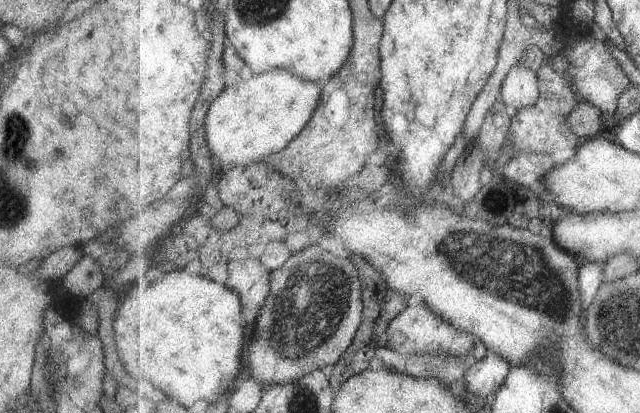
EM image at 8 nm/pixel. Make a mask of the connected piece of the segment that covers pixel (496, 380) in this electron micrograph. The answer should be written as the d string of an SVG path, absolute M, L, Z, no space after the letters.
M489 349L482 361L477 361L466 370L466 385L477 396L490 396L506 382L511 367L512 364L503 355Z

